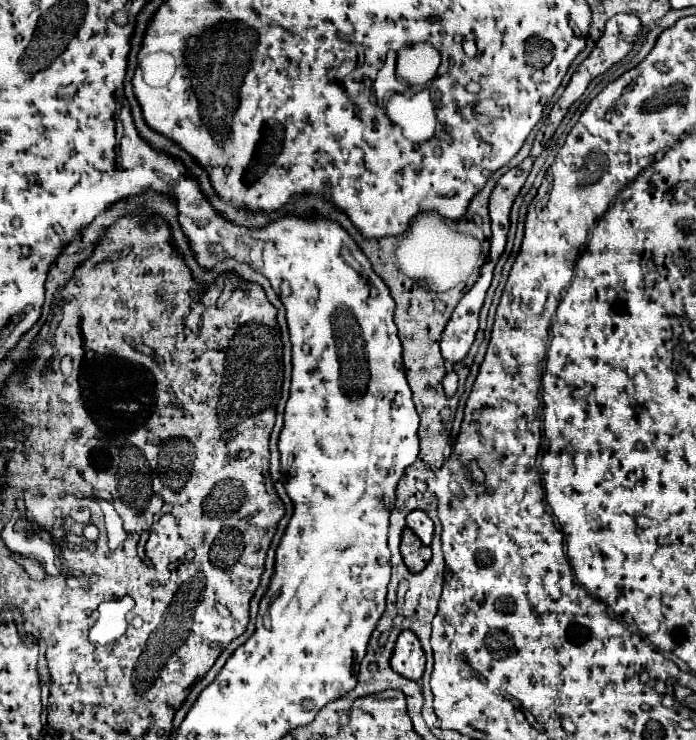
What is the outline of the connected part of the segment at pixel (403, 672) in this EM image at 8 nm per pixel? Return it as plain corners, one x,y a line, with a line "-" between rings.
410,630
400,632
396,646
394,646
394,654
390,658
390,666
394,668
394,672
398,672
400,676
408,680
418,682
424,674
424,662
426,662
424,650
416,634

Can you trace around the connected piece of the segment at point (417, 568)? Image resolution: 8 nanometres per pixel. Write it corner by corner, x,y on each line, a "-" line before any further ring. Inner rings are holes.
404,528
404,532
402,532
400,554
402,554
404,564
408,566
410,572
422,572
432,556
430,546
424,546
410,528

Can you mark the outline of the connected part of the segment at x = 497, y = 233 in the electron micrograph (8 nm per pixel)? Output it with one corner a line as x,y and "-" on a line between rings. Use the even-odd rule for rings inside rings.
526,166
523,170
514,168
508,170
496,184
496,188
490,194
490,218
492,218
492,248
488,254
486,264
482,266
482,276
476,282
476,290
478,294
484,294
490,286
492,280
492,268
498,262
500,254
504,252
504,244
506,244
506,234
508,234
508,226
510,226
510,208
518,196
518,192
522,190
526,178
532,166

